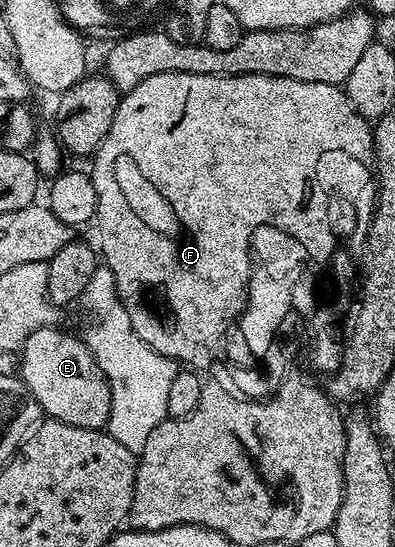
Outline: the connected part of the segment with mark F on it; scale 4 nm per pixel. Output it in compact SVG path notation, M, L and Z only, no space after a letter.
M164 71L140 79L130 91L124 92L117 100L111 129L92 156L91 174L97 194L95 224L97 235L101 238L99 255L104 266L109 267L115 277L121 304L127 309L127 317L131 317L135 333L139 333L139 337L147 341L151 349L177 360L178 364L193 369L210 366L213 363L213 347L223 321L228 321L235 309L246 307L245 239L249 235L249 227L265 219L274 219L295 229L299 220L294 207L301 204L303 197L307 197L309 186L315 185L315 181L351 185L361 191L365 175L375 175L373 132L370 120L360 115L344 90L335 83L299 81L278 75L200 75L186 71Z

